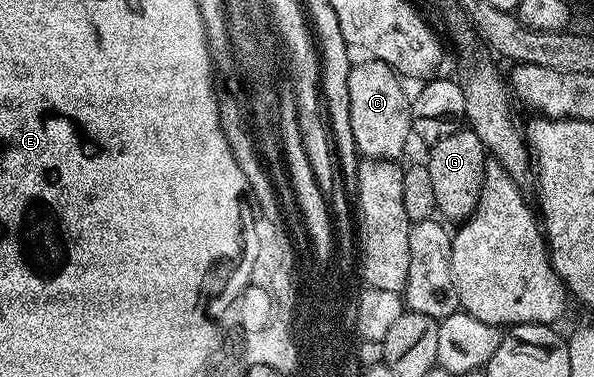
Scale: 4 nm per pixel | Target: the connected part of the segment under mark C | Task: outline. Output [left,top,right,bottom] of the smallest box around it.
[348,59,412,162]

